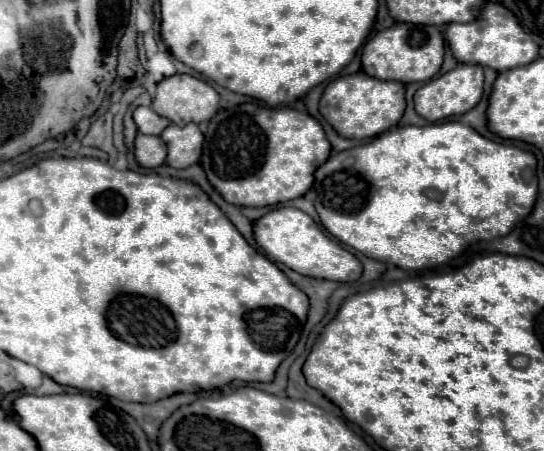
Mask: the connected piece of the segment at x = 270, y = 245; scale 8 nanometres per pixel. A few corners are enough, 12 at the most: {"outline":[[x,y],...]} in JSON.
{"outline":[[298,208],[254,222],[258,246],[304,276],[354,282],[360,260]]}

